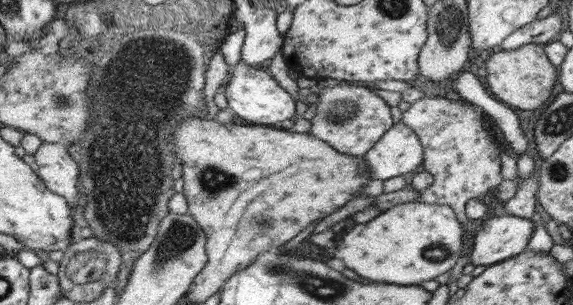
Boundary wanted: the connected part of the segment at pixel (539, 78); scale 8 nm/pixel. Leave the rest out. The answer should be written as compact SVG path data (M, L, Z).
M530 43L511 51L500 51L489 56L480 66L482 82L489 93L522 115L539 108L549 98L557 78L555 67L544 56L542 48Z

